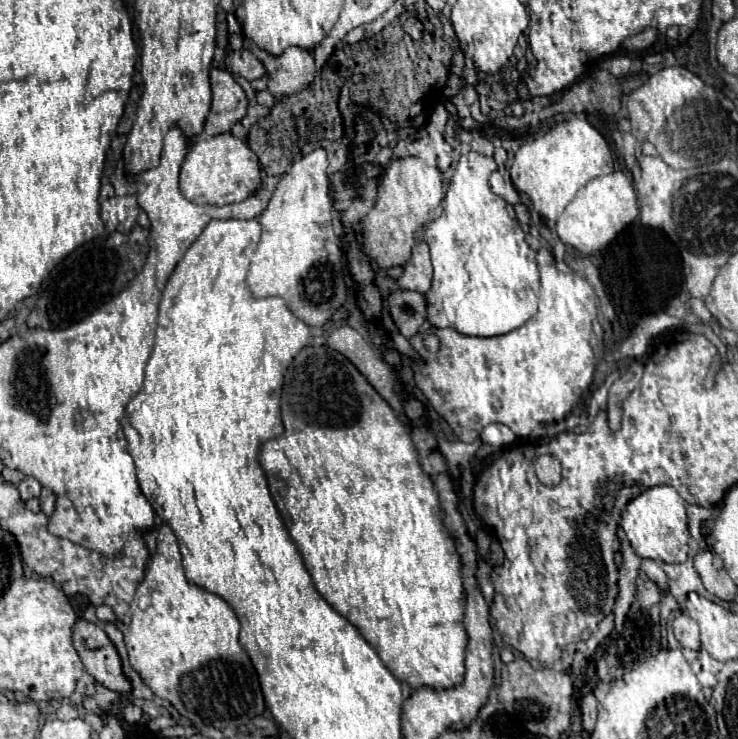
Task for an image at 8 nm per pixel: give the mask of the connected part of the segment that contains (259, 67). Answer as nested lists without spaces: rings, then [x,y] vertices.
[[[246,49],[232,51],[232,55],[226,59],[226,65],[232,73],[238,73],[238,75],[246,77],[248,81],[254,81],[254,79],[260,79],[266,75],[264,65]]]

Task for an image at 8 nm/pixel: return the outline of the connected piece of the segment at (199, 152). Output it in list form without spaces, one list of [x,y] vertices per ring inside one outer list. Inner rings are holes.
[[[232,133],[214,135],[190,147],[180,169],[180,191],[196,205],[228,205],[240,203],[254,195],[260,187],[260,163],[256,153]]]

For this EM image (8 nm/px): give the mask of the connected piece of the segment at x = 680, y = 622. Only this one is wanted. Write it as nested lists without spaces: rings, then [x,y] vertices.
[[[686,609],[674,619],[672,631],[674,631],[674,637],[678,639],[678,643],[682,647],[686,647],[686,649],[699,649],[696,651],[704,650],[704,647],[702,647],[702,639],[700,639],[700,625],[688,615]]]

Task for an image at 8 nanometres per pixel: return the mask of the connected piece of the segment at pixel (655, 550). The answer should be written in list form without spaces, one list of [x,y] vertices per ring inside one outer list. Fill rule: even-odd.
[[[670,485],[650,487],[632,501],[622,511],[622,523],[632,549],[638,557],[656,559],[664,563],[684,563],[688,553],[688,523],[686,523],[686,501]]]

